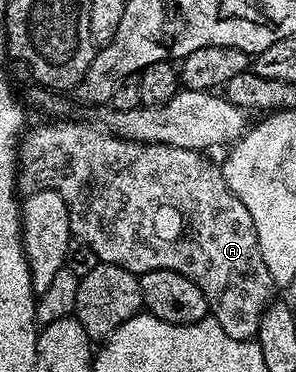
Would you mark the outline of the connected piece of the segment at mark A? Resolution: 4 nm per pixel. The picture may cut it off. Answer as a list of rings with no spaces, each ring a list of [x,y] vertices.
[[[59,119],[54,124],[42,124],[39,128],[31,127],[29,131],[21,137],[18,150],[18,190],[19,193],[29,194],[40,190],[56,190],[60,198],[68,206],[68,218],[70,219],[70,235],[77,243],[92,246],[92,250],[103,264],[115,264],[124,270],[141,274],[152,270],[172,270],[184,274],[204,294],[204,298],[210,304],[209,315],[228,334],[237,340],[254,340],[258,334],[260,318],[264,310],[272,302],[270,296],[276,292],[274,279],[268,274],[268,266],[264,266],[264,258],[260,258],[260,246],[256,238],[256,226],[252,222],[252,214],[248,214],[244,202],[232,194],[232,190],[226,184],[226,179],[222,177],[222,169],[217,163],[205,160],[201,151],[193,148],[173,148],[167,144],[141,144],[135,140],[125,140],[123,136],[115,136],[109,130],[101,127],[93,128],[90,124],[77,124],[74,120]]]

